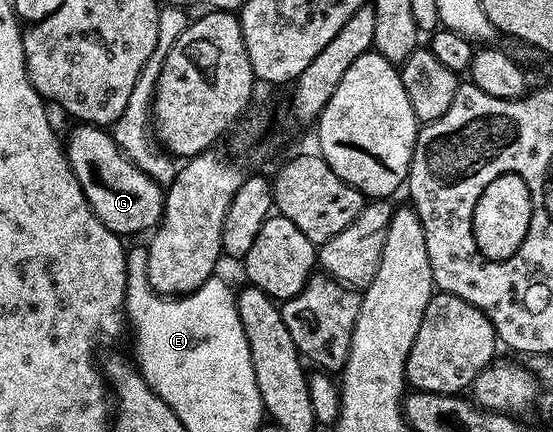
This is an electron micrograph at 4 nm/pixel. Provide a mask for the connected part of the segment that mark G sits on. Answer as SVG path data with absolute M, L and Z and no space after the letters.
M82 123L74 127L71 138L65 141L67 159L101 223L120 235L154 230L163 219L165 193L161 186L119 150L114 136L106 128Z

